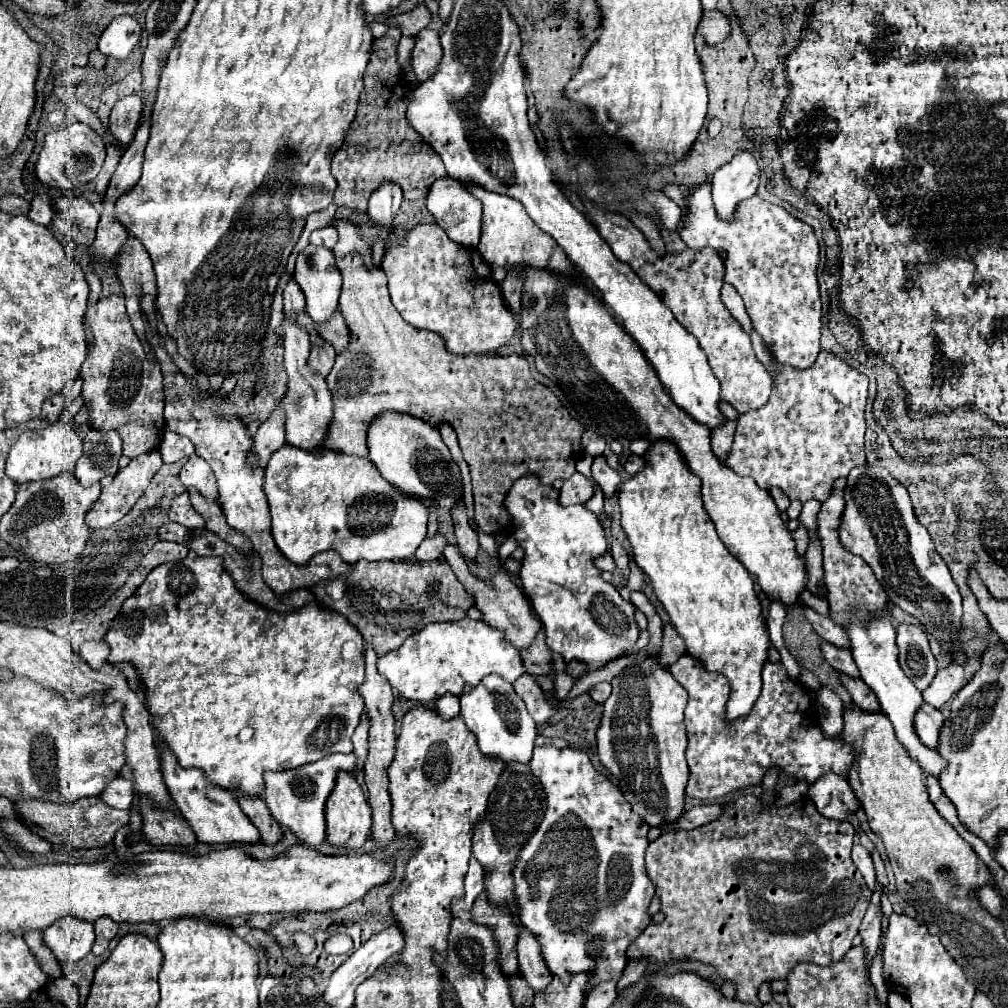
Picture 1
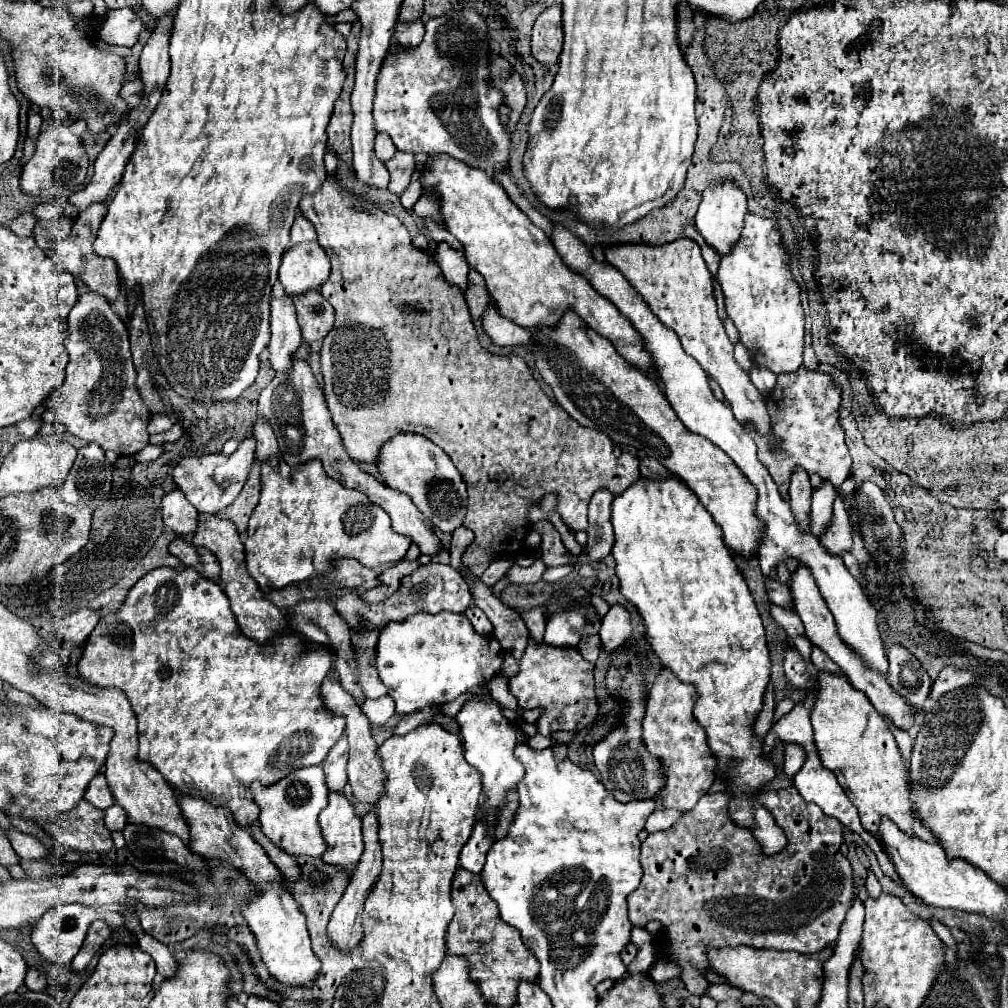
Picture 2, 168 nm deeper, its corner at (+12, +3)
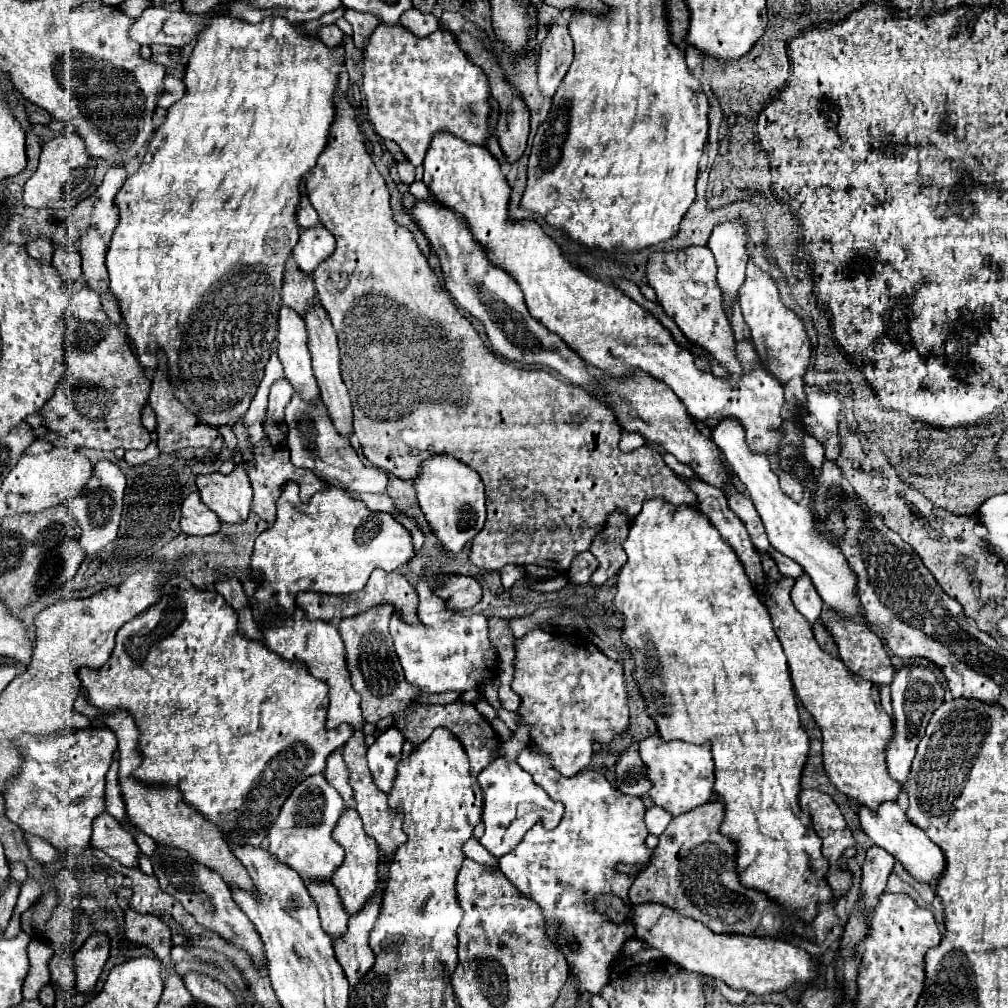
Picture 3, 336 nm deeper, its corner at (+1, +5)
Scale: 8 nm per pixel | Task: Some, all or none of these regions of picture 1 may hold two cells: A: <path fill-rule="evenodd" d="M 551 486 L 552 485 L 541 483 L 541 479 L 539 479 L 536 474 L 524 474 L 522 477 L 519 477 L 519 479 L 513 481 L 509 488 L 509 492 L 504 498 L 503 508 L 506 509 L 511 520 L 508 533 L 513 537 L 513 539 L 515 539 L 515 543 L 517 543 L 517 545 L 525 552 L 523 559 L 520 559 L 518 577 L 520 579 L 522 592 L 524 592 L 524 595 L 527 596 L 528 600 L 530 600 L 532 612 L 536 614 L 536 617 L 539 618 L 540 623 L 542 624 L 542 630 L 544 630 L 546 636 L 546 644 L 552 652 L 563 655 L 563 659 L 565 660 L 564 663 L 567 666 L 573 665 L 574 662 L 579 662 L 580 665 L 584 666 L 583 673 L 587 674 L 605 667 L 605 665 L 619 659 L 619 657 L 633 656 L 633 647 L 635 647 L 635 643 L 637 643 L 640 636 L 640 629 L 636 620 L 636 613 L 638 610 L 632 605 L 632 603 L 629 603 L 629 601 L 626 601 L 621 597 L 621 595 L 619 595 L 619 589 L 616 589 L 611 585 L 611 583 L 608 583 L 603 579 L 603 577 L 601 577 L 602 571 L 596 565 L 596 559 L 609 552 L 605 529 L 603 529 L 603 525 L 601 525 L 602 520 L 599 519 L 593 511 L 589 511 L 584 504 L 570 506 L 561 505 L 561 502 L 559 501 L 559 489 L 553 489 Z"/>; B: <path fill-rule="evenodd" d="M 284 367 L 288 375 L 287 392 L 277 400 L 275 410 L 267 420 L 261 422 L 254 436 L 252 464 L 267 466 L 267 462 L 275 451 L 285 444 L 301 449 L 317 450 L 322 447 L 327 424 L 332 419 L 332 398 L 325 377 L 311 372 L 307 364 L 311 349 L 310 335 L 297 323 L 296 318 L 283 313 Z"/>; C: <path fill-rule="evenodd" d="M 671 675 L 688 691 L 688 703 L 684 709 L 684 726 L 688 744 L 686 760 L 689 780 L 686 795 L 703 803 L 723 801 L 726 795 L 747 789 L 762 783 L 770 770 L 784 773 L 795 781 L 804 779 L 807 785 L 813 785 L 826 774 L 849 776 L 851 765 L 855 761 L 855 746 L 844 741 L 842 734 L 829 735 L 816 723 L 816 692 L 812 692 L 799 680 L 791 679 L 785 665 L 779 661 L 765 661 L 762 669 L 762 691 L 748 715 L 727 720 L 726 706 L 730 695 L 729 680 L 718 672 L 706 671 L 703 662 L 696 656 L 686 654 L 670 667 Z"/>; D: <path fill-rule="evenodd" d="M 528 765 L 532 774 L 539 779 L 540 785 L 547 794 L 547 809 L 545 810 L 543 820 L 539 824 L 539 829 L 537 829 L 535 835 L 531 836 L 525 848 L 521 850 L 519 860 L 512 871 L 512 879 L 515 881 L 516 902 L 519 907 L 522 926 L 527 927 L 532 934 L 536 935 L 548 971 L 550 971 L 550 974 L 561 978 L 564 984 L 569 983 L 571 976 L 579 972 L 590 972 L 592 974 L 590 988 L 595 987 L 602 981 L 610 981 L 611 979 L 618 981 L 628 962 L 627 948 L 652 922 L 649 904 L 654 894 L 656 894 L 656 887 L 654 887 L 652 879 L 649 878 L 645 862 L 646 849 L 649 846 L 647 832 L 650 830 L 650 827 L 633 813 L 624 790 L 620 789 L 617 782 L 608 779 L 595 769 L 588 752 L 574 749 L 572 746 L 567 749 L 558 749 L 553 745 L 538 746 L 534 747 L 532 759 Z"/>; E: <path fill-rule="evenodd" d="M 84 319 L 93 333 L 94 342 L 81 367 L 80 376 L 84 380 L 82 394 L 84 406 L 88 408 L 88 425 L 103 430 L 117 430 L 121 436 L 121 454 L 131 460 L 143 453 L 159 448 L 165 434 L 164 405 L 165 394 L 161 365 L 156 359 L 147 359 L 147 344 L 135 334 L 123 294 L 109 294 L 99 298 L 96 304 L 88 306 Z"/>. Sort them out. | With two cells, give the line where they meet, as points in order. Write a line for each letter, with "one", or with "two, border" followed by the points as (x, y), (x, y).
A: one
B: two, border (283, 397), (285, 420), (286, 443)
C: one
D: one
E: one

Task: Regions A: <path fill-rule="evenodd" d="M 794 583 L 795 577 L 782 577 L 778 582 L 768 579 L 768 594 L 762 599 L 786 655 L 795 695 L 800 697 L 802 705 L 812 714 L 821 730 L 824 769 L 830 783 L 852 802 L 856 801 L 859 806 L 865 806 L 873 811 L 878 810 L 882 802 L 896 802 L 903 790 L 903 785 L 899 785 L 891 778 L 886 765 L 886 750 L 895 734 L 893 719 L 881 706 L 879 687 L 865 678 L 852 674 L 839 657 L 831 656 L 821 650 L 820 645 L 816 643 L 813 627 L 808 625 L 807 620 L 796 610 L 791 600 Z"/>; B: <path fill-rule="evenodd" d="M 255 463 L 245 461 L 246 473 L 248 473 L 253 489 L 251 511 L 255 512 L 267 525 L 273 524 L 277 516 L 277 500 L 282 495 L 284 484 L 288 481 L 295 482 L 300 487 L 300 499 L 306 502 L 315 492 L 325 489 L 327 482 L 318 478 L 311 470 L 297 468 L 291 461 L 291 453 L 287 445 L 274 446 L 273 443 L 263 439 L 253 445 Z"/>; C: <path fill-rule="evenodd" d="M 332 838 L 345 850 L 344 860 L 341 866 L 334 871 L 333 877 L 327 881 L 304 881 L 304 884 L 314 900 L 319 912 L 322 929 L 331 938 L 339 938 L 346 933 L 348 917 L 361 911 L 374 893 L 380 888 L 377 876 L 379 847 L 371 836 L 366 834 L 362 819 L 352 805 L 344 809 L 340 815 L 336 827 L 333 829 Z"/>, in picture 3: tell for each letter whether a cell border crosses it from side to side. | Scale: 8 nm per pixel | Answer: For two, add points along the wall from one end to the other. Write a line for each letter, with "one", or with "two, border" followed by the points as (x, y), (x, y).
A: one
B: one
C: two, border (330, 880), (337, 890), (342, 907), (350, 915)

